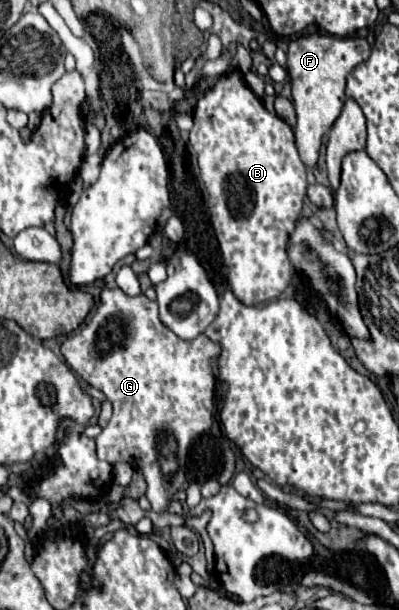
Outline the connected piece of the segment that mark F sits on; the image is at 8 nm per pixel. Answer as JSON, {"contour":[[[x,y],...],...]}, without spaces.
{"contour":[[[311,33],[289,43],[287,73],[291,77],[293,105],[297,111],[295,143],[307,167],[313,167],[319,157],[321,139],[339,117],[345,103],[345,79],[359,63],[367,61],[371,45],[363,37],[333,37],[325,33]]]}

